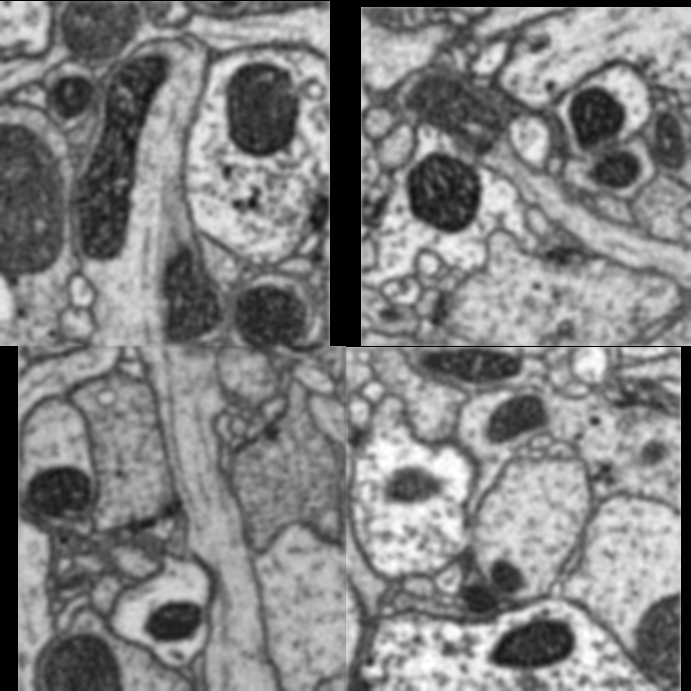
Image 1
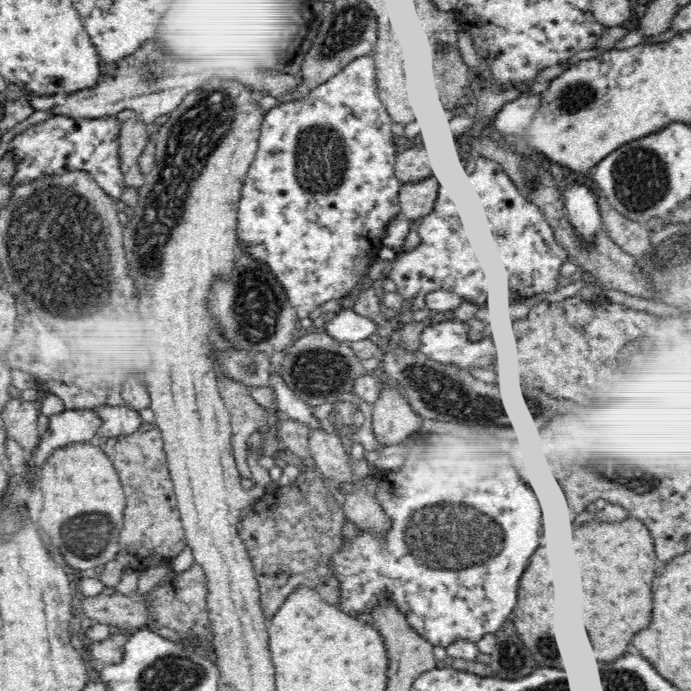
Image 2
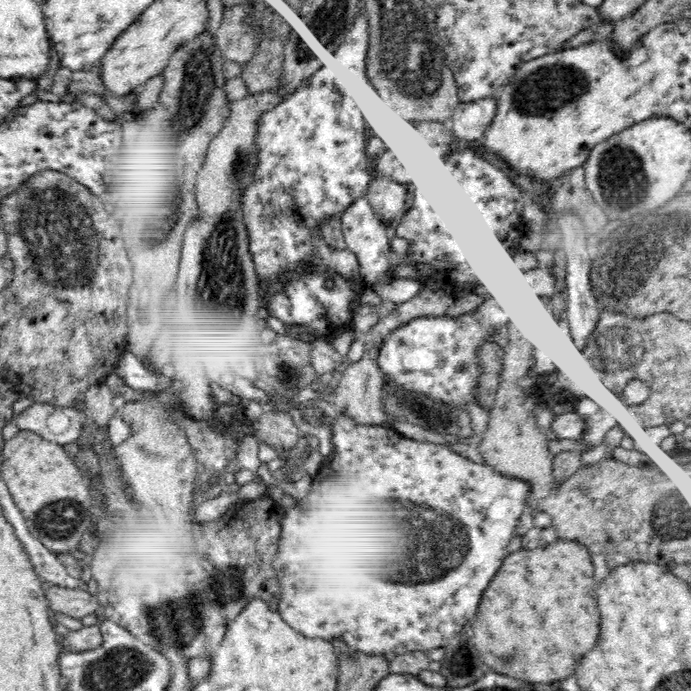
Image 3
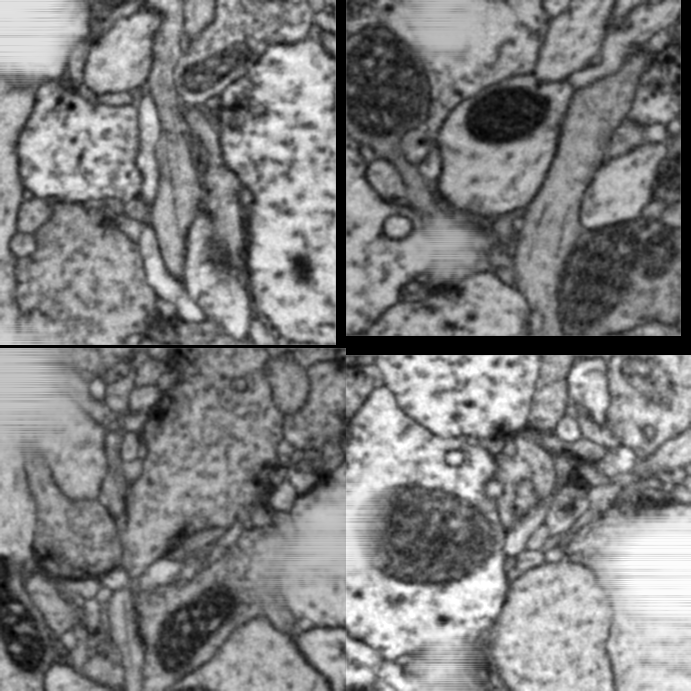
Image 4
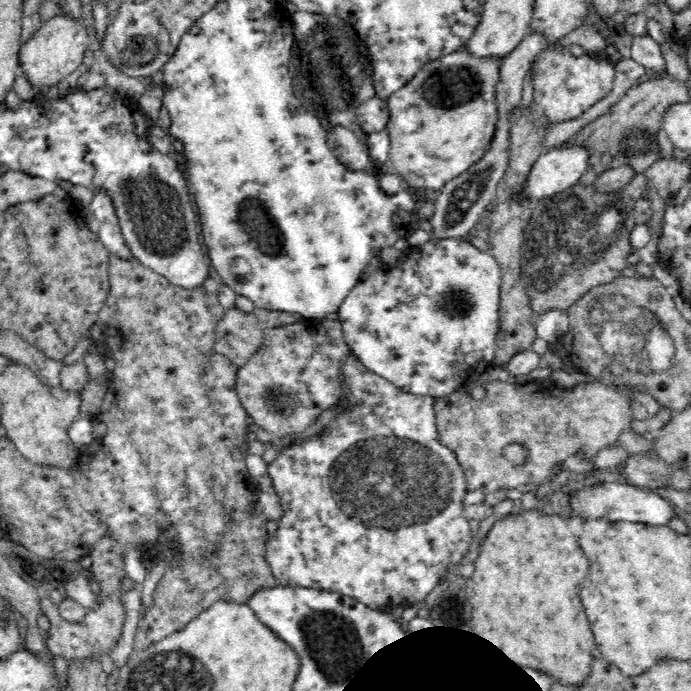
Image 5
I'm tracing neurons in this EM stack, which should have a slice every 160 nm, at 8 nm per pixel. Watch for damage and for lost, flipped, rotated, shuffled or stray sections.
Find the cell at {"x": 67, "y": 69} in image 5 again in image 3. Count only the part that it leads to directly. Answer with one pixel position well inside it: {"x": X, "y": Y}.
{"x": 176, "y": 18}

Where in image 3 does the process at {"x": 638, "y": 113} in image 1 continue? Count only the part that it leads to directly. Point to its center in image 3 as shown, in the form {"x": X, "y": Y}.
{"x": 645, "y": 166}

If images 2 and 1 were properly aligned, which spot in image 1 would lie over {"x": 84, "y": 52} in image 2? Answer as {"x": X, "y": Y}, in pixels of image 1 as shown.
{"x": 30, "y": 6}

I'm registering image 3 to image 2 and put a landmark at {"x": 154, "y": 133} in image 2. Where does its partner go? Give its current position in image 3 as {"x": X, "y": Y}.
{"x": 128, "y": 125}

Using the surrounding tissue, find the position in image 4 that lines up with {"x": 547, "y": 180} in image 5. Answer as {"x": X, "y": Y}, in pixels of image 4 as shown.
{"x": 589, "y": 226}

